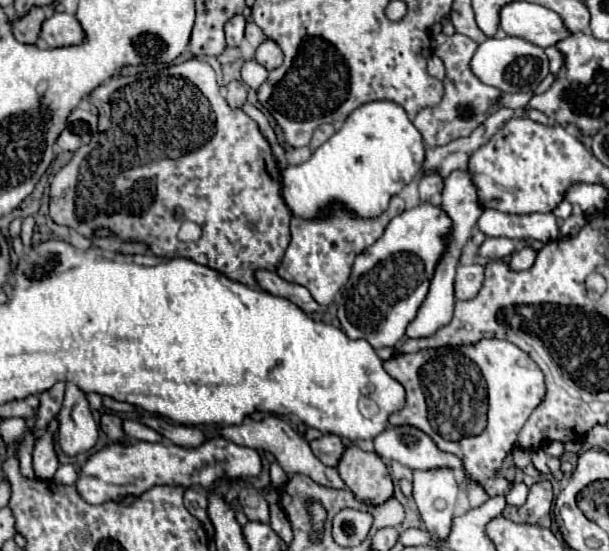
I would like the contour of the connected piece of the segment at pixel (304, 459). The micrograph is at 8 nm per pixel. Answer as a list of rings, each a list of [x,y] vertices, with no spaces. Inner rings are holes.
[[[265,416],[263,420],[251,420],[251,418],[245,418],[241,424],[237,426],[221,426],[219,434],[235,444],[243,444],[243,446],[249,446],[249,448],[255,448],[255,450],[269,450],[279,466],[287,472],[287,474],[305,474],[309,476],[315,484],[319,486],[327,486],[327,488],[345,488],[345,482],[341,480],[337,468],[331,468],[331,466],[325,466],[309,448],[307,440],[301,438],[285,420],[281,420],[279,416]]]

